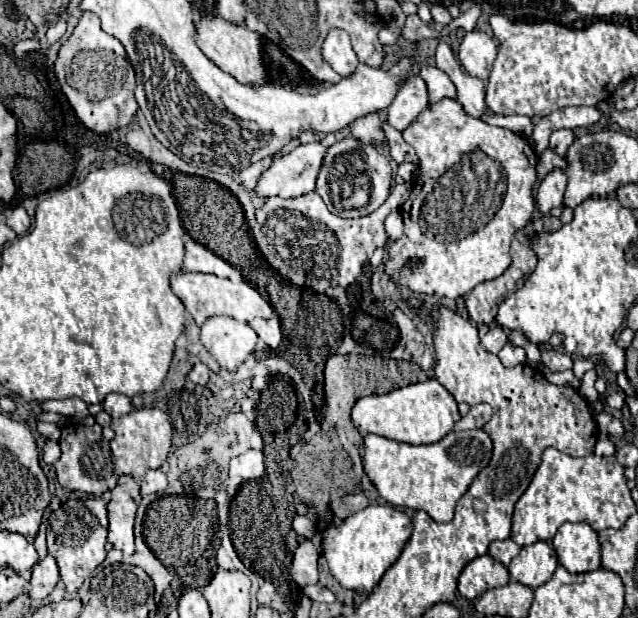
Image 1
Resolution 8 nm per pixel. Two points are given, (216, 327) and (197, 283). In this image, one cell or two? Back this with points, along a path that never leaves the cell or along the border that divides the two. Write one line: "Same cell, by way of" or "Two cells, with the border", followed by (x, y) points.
Two cells, with the border (200, 327), (206, 321), (208, 321), (209, 318), (218, 315), (223, 315), (226, 317), (234, 318), (235, 320), (241, 322), (250, 323)

